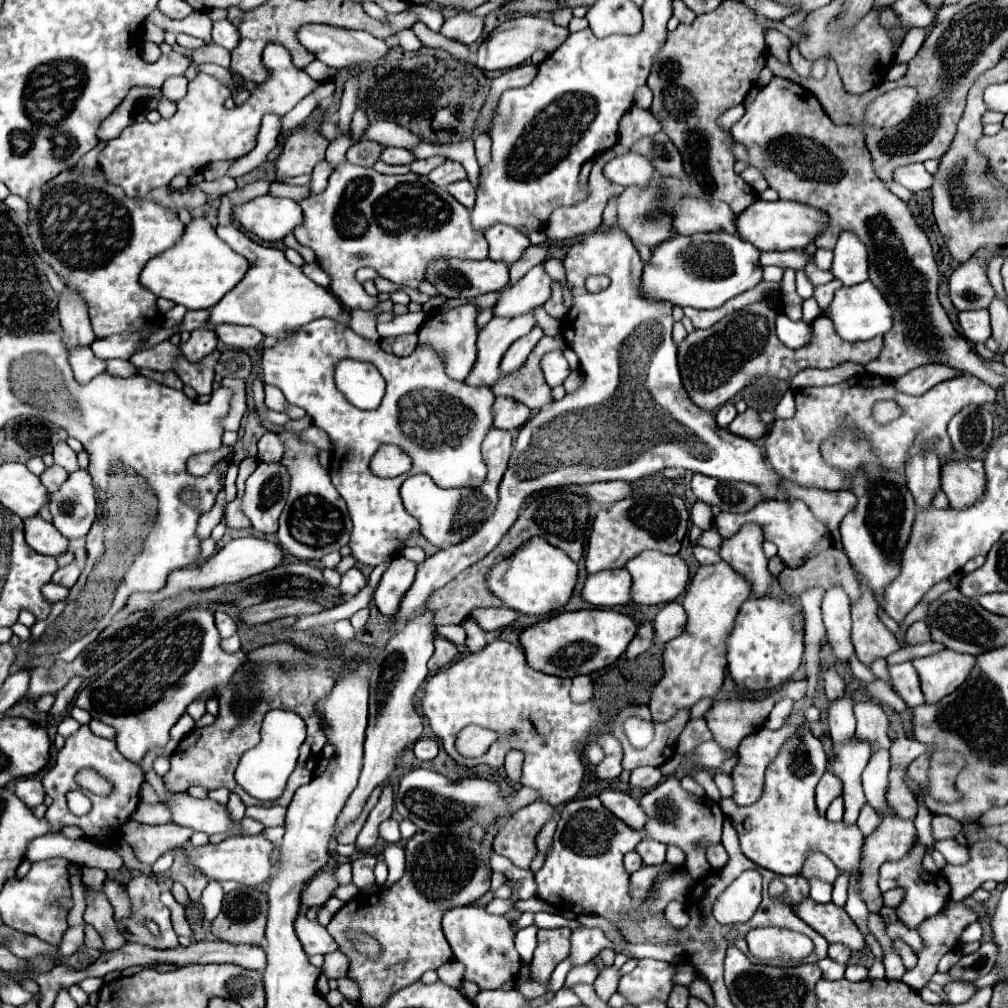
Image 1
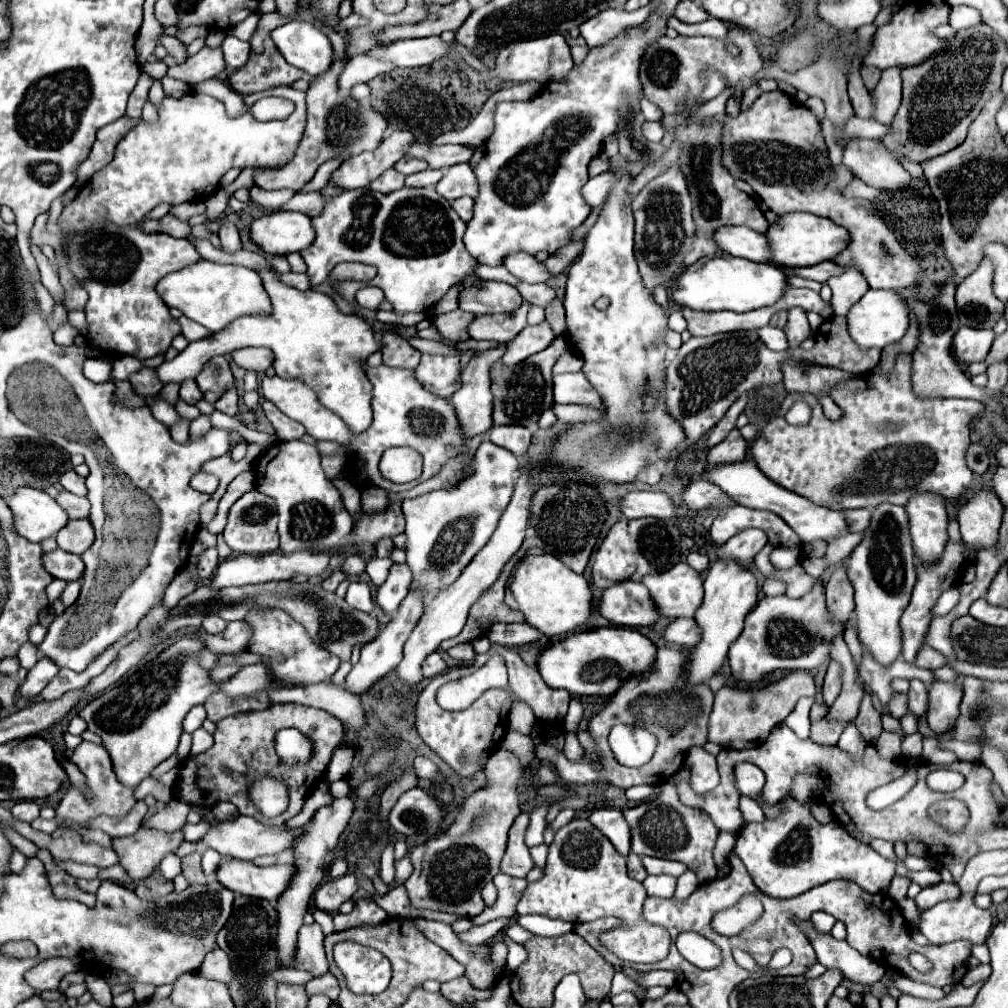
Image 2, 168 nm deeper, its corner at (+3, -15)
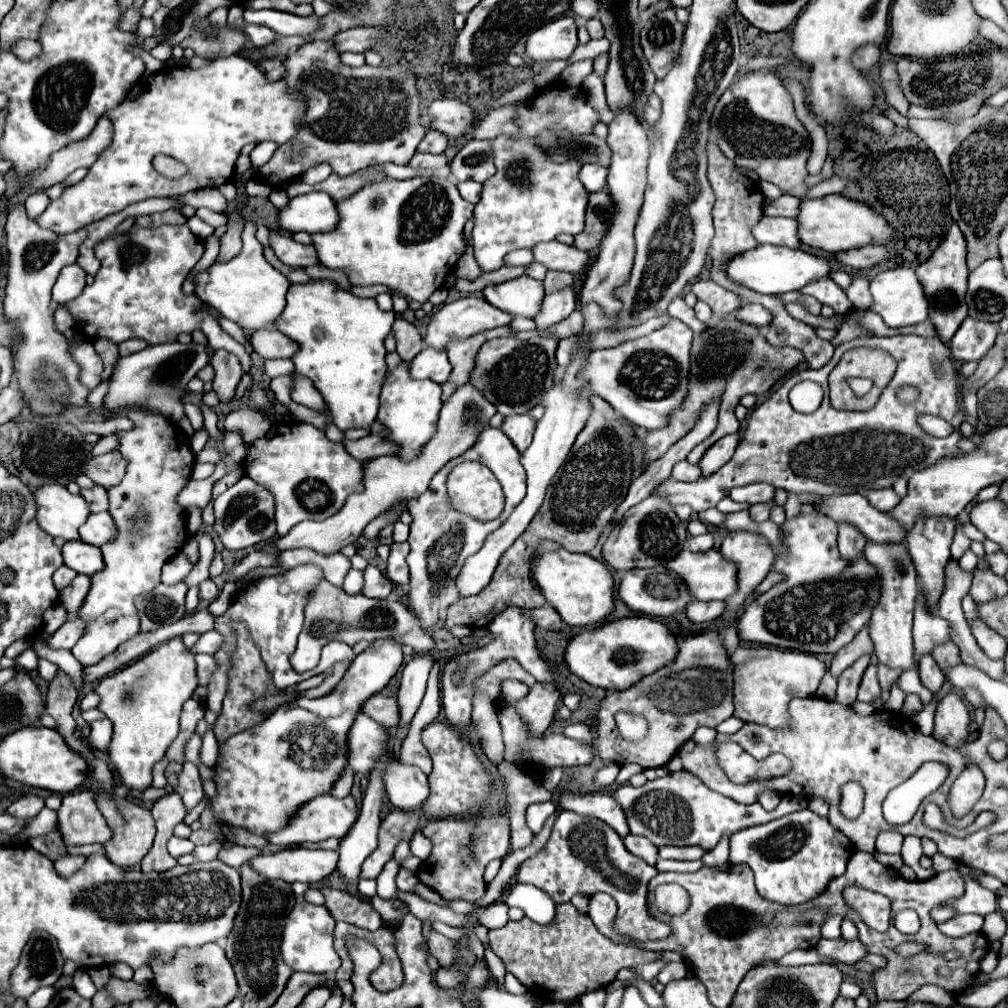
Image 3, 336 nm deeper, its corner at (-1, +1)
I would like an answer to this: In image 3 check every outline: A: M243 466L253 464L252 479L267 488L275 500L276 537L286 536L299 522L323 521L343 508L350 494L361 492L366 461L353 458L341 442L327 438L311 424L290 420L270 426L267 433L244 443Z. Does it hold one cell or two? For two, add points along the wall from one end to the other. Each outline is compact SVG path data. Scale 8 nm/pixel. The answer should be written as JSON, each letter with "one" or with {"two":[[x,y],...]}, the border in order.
{"A":"one"}

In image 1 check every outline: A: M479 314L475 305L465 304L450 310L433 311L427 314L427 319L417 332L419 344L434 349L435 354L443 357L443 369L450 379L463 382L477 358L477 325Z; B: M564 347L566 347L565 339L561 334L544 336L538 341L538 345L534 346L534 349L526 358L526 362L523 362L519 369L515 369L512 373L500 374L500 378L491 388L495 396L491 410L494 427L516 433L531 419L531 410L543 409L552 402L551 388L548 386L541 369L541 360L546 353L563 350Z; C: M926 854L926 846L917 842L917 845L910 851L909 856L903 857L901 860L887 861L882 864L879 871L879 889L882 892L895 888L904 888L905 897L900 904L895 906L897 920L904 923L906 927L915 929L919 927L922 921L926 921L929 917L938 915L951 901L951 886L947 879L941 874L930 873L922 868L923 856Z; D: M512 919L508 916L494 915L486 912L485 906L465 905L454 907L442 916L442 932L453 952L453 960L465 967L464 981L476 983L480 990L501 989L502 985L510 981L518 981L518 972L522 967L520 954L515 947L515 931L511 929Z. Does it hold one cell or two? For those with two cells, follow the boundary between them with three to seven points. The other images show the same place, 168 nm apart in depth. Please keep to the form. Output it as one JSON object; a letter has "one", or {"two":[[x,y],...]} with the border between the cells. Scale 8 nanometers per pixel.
{"A":"one","B":{"two":[[495,398],[498,396],[509,397],[522,403],[530,410]]},"C":"one","D":"one"}

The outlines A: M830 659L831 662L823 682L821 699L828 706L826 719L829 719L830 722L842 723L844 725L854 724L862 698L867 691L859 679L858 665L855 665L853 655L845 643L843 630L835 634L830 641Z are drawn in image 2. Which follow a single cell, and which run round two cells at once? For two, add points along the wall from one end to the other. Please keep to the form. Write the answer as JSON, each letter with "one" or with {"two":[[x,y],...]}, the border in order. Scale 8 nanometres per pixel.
{"A":{"two":[[831,661],[834,661],[839,667],[841,685],[838,695],[828,707]]}}

